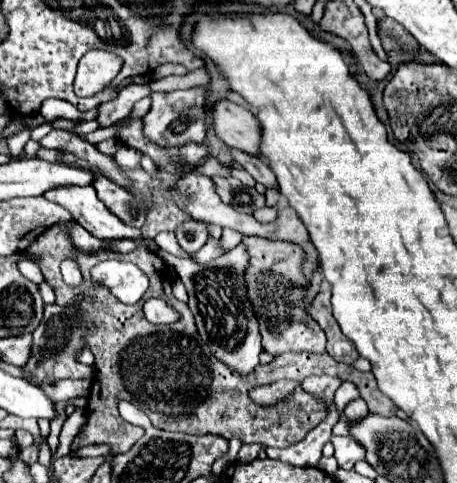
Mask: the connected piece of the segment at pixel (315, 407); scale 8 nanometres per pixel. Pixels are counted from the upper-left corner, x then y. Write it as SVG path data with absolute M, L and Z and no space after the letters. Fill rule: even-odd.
M52 226L52 228L48 228L48 230L44 230L44 232L42 232L42 234L40 234L40 236L38 236L38 238L36 238L36 240L34 240L34 242L32 242L30 246L28 246L28 250L26 250L26 254L30 254L30 256L34 256L34 262L36 262L38 266L40 266L40 270L42 270L42 274L44 274L44 280L46 280L46 282L48 282L48 284L50 284L50 286L54 288L54 292L56 292L56 302L58 302L60 306L66 306L66 304L72 304L72 302L74 302L74 298L76 298L78 294L82 294L82 292L84 292L84 296L86 296L86 298L84 298L84 302L80 304L80 308L82 308L82 312L84 312L84 314L88 316L88 320L90 320L90 324L92 324L92 332L90 332L90 334L88 334L88 338L86 338L86 346L88 346L88 348L92 350L92 354L94 354L94 358L96 358L96 362L94 362L94 366L96 366L96 378L92 380L92 388L90 388L90 396L88 396L88 406L86 406L86 414L88 414L88 418L86 418L86 424L84 424L84 430L82 430L82 432L80 432L80 434L78 434L78 436L74 438L74 442L72 442L72 450L70 450L70 456L72 456L72 454L76 454L76 450L80 450L80 448L84 448L84 446L90 446L90 444L106 444L106 446L110 446L110 450L112 450L112 454L122 454L122 452L126 452L126 450L130 450L130 448L132 448L132 444L134 444L134 442L138 442L138 440L140 440L140 438L144 436L144 430L142 430L142 428L138 428L138 426L132 426L132 424L128 424L128 422L124 422L124 420L120 418L120 414L118 414L118 402L120 402L120 400L128 400L128 402L132 402L132 404L144 404L144 412L148 414L148 418L150 418L150 422L152 422L152 426L154 426L154 428L160 428L160 430L170 430L170 432L184 432L184 434L208 434L208 432L210 432L210 434L220 434L220 436L224 436L226 440L230 440L230 438L238 438L238 440L242 440L242 442L258 442L258 444L262 444L262 446L276 446L276 448L286 448L286 446L292 446L292 444L296 444L296 442L300 442L300 440L304 438L304 434L308 434L308 430L312 430L312 428L314 428L316 424L320 424L320 422L322 422L322 420L326 418L326 414L328 414L328 406L326 406L326 404L320 404L320 398L316 398L316 396L312 396L312 394L308 394L308 392L306 392L306 390L304 390L302 386L298 386L298 388L296 388L296 390L294 390L292 394L288 394L288 396L284 398L284 400L292 400L292 408L296 410L296 414L288 418L288 414L282 414L282 406L280 406L280 404L274 404L274 406L260 406L260 404L256 404L256 402L252 402L252 398L248 396L248 388L256 388L256 386L264 386L264 384L272 384L272 382L276 382L276 380L294 380L294 382L298 382L298 384L300 384L300 382L302 382L304 378L308 378L308 376L322 376L322 374L328 374L328 376L338 376L340 380L350 380L350 382L354 382L354 384L356 384L356 388L360 390L360 396L362 396L362 398L366 400L366 404L368 404L368 410L370 410L372 414L380 414L380 416L394 416L394 408L396 408L396 406L394 406L394 402L392 402L390 398L386 398L386 396L382 398L382 394L380 394L380 390L378 390L378 386L376 386L376 378L374 378L374 374L372 374L372 372L368 372L368 374L366 374L366 372L360 372L360 370L356 370L354 366L348 366L348 364L340 364L340 362L336 362L336 360L334 360L332 356L328 356L326 352L324 352L324 354L308 354L308 352L300 352L300 354L280 354L280 356L276 356L276 358L274 358L274 360L272 360L272 362L270 362L268 366L258 366L258 368L256 368L256 370L254 370L252 374L248 374L248 378L240 378L240 376L236 376L236 372L232 372L232 370L228 370L228 368L226 368L226 366L224 366L224 364L222 364L220 360L216 360L216 358L212 356L212 352L210 352L210 348L208 348L208 346L206 346L206 344L204 344L204 342L200 340L200 336L198 336L198 330L196 330L196 326L194 326L194 318L192 318L192 312L190 312L190 308L188 308L188 306L186 306L184 302L178 302L178 300L174 298L174 294L172 294L172 280L170 280L170 274L168 274L168 268L166 268L166 264L164 264L164 262L162 262L162 260L160 260L160 258L156 256L156 268L154 268L154 254L152 254L150 250L134 250L134 252L130 252L130 254L128 254L126 258L124 258L122 254L114 254L114 252L100 252L100 254L92 254L92 256L84 256L84 254L78 254L78 252L74 250L74 246L72 246L72 242L68 242L68 238L64 238L64 234L60 234L60 230L56 230L56 226ZM66 256L68 256L70 260L76 260L76 262L78 262L78 266L82 268L82 274L84 274L84 284L80 284L80 286L76 286L76 288L72 288L72 286L66 286L66 284L64 284L64 280L62 280L62 276L60 276L60 264L62 264L62 262L66 260ZM110 258L124 258L124 260L128 260L128 262L134 262L134 264L138 264L138 266L140 266L140 270L142 270L142 272L144 272L144 274L146 274L146 276L150 278L150 290L148 290L148 292L146 292L146 294L144 294L144 296L142 296L142 298L140 298L140 300L138 300L136 304L132 304L132 306L128 306L128 304L122 304L122 302L120 302L120 300L118 300L116 296L112 296L112 294L110 294L108 290L104 290L102 286L96 286L96 284L90 284L90 274L88 274L88 270L90 270L90 268L92 268L94 264L98 264L98 262L102 262L102 260L110 260ZM148 298L162 298L162 300L164 300L164 302L166 302L168 306L172 306L172 308L174 308L174 310L176 310L176 312L180 314L180 320L178 320L178 322L174 322L174 324L150 324L150 322L146 322L146 320L144 320L144 314L142 314L142 304L144 304L144 302L146 302Z

